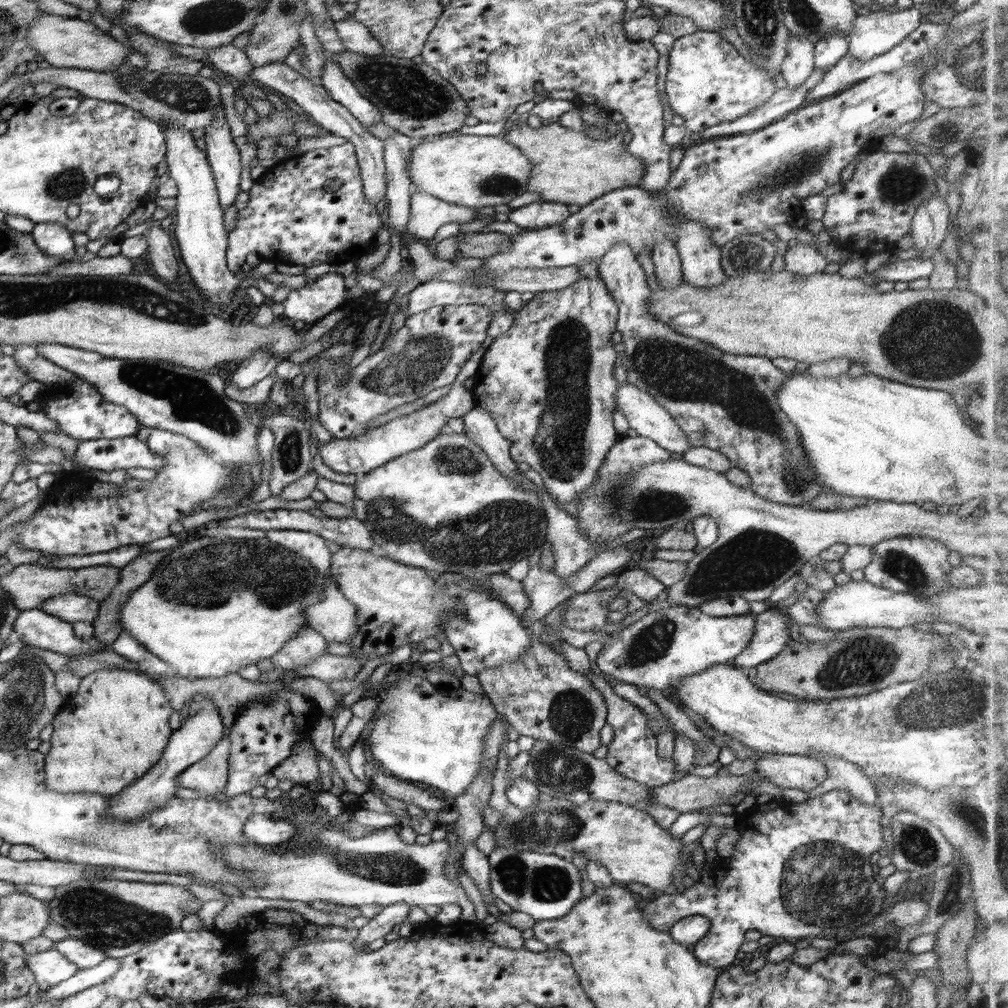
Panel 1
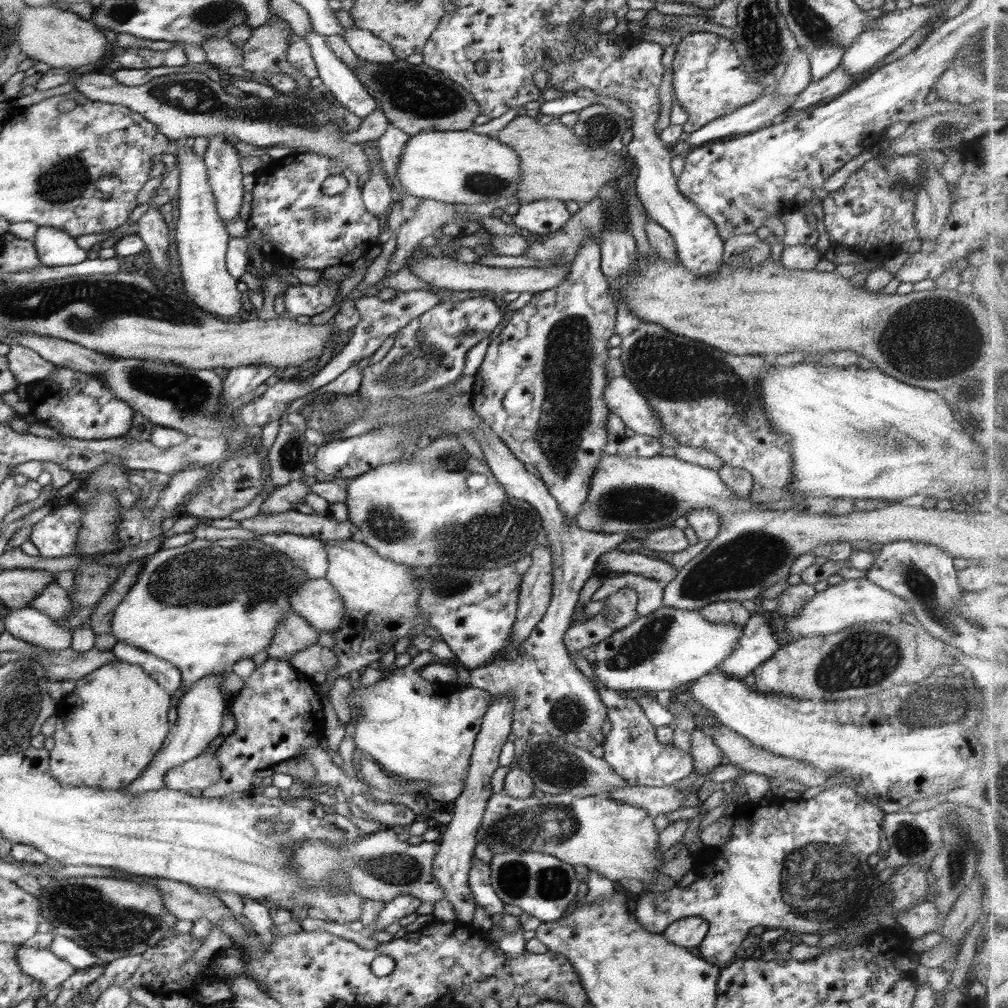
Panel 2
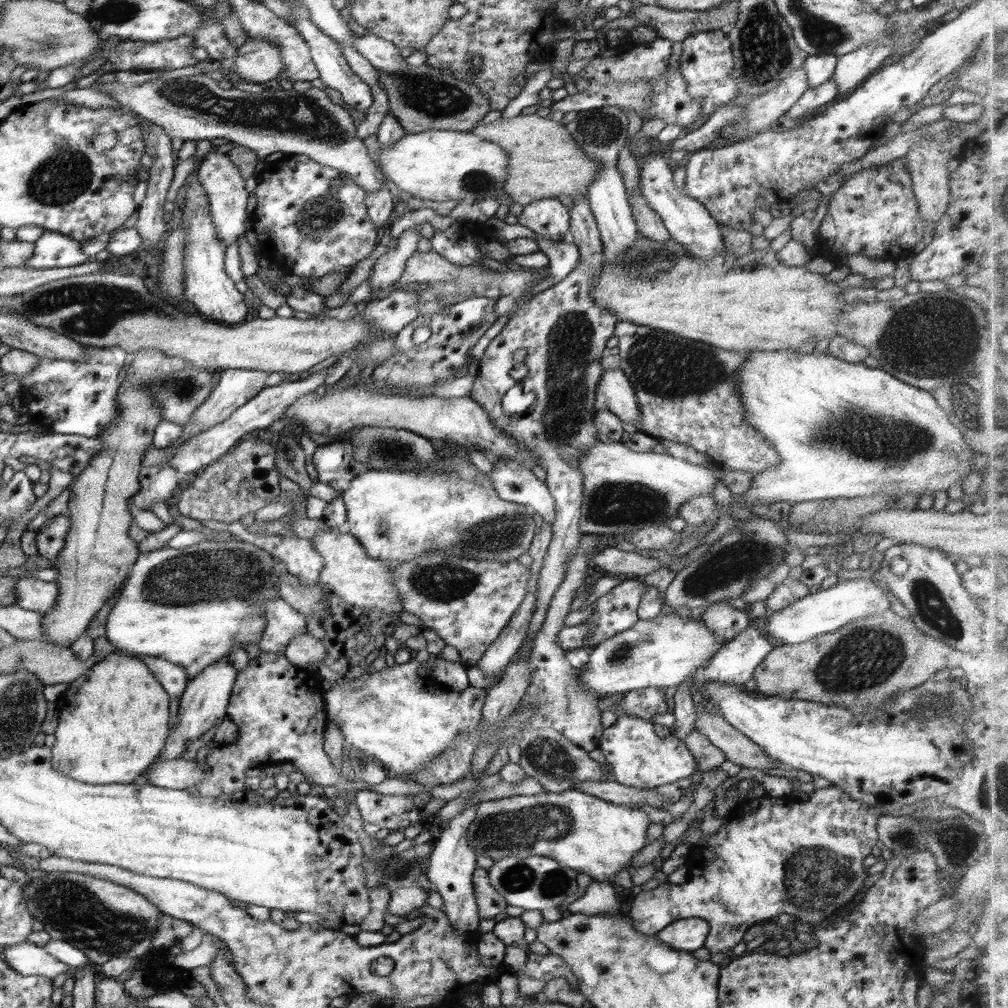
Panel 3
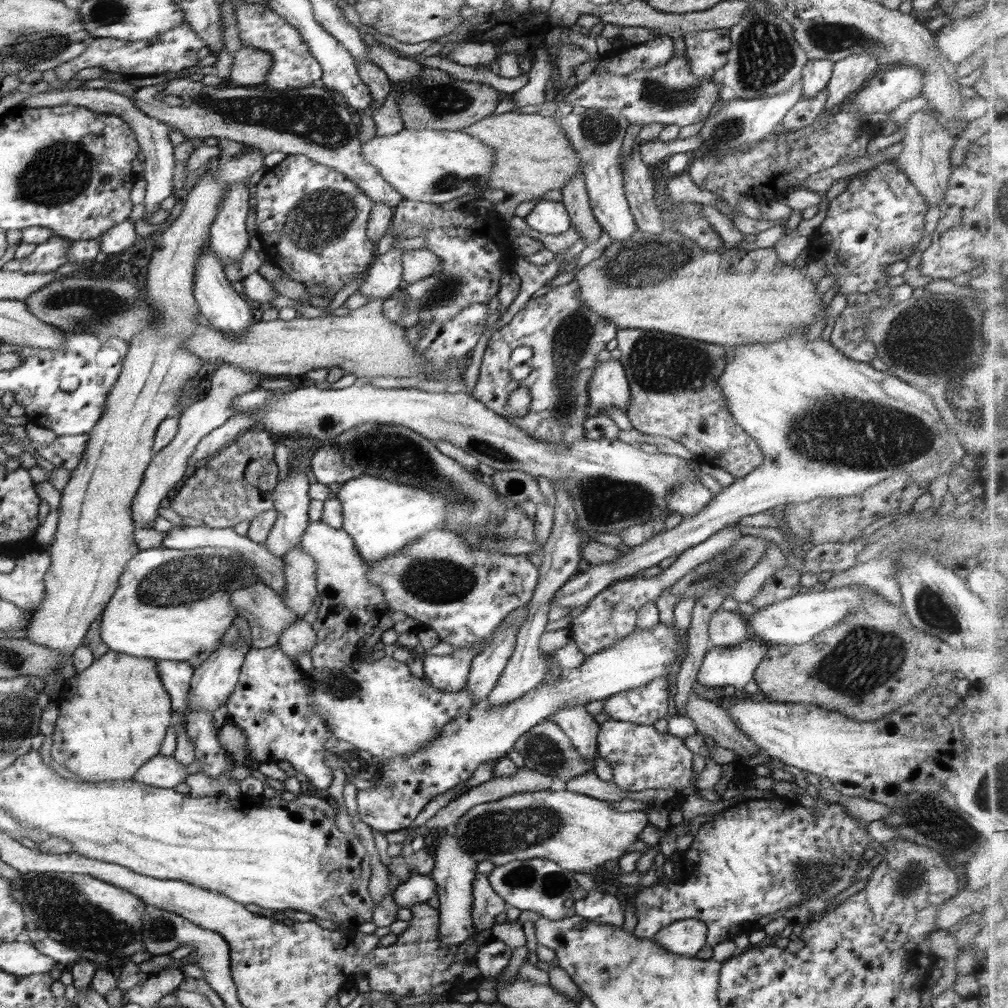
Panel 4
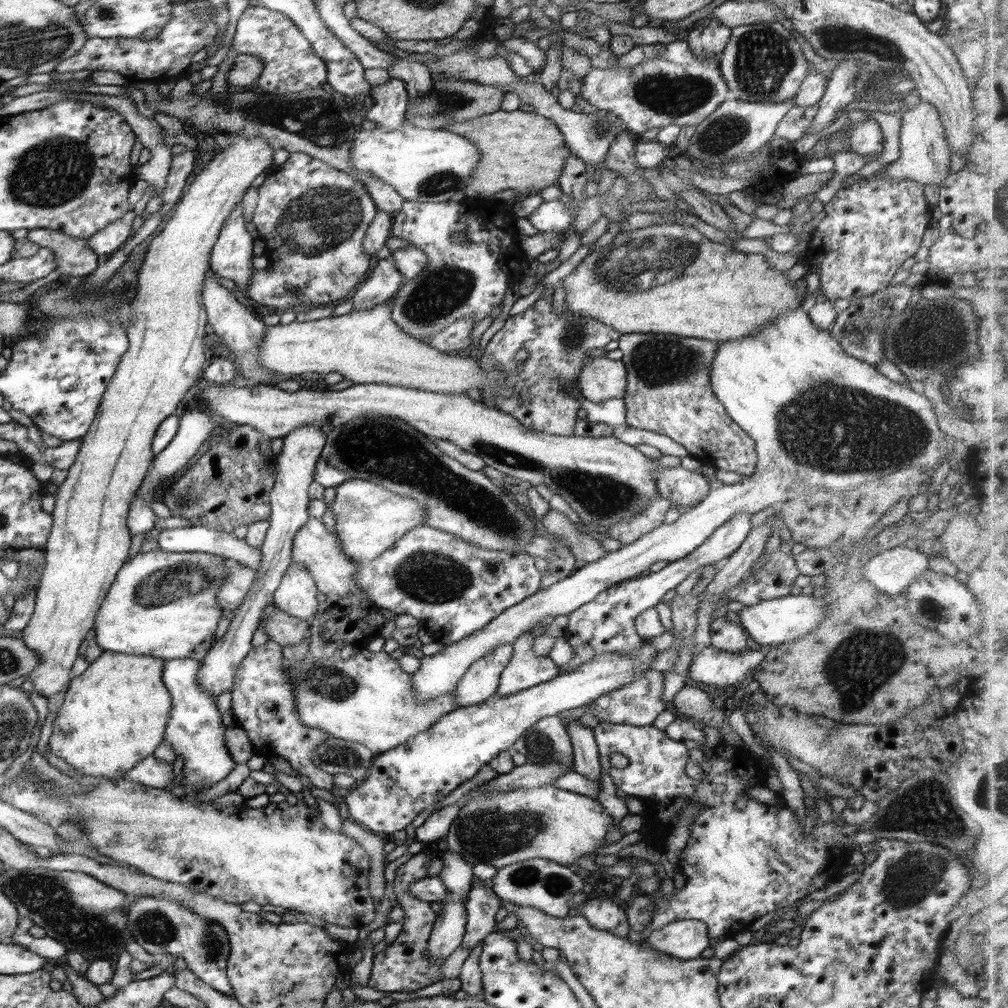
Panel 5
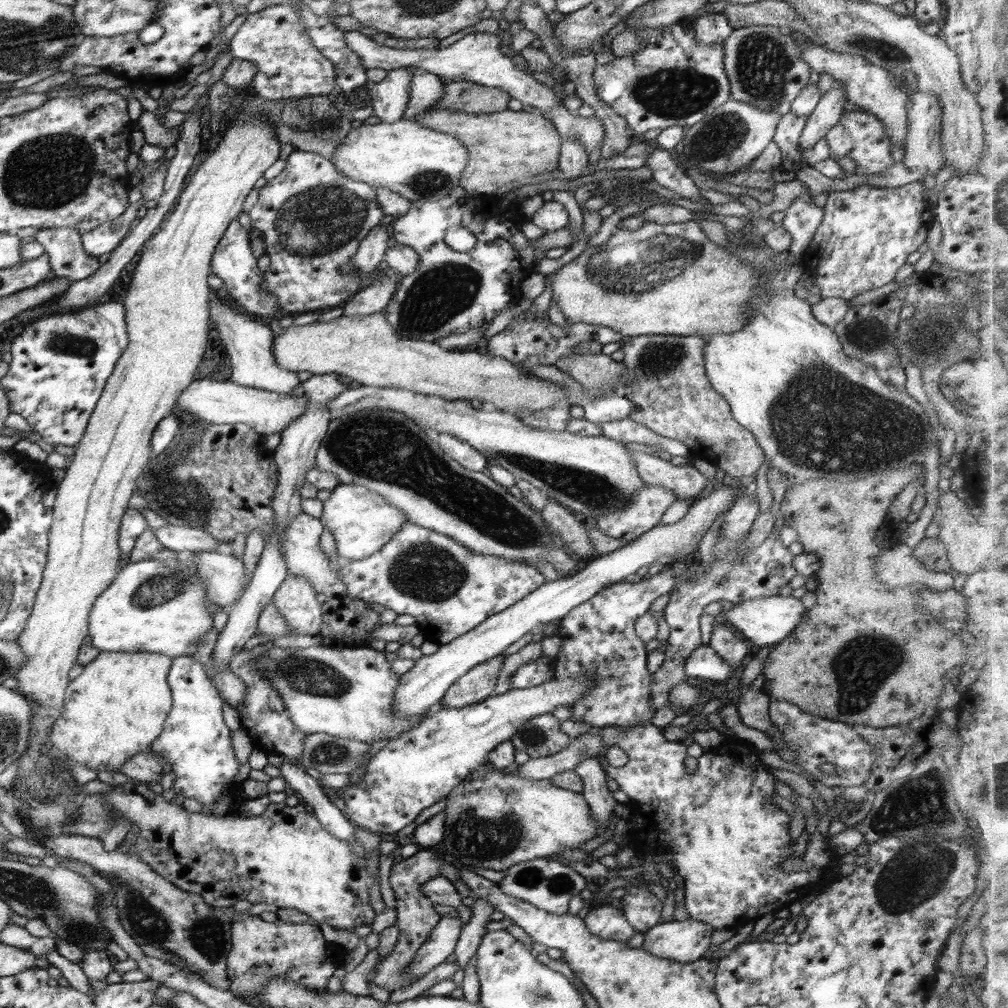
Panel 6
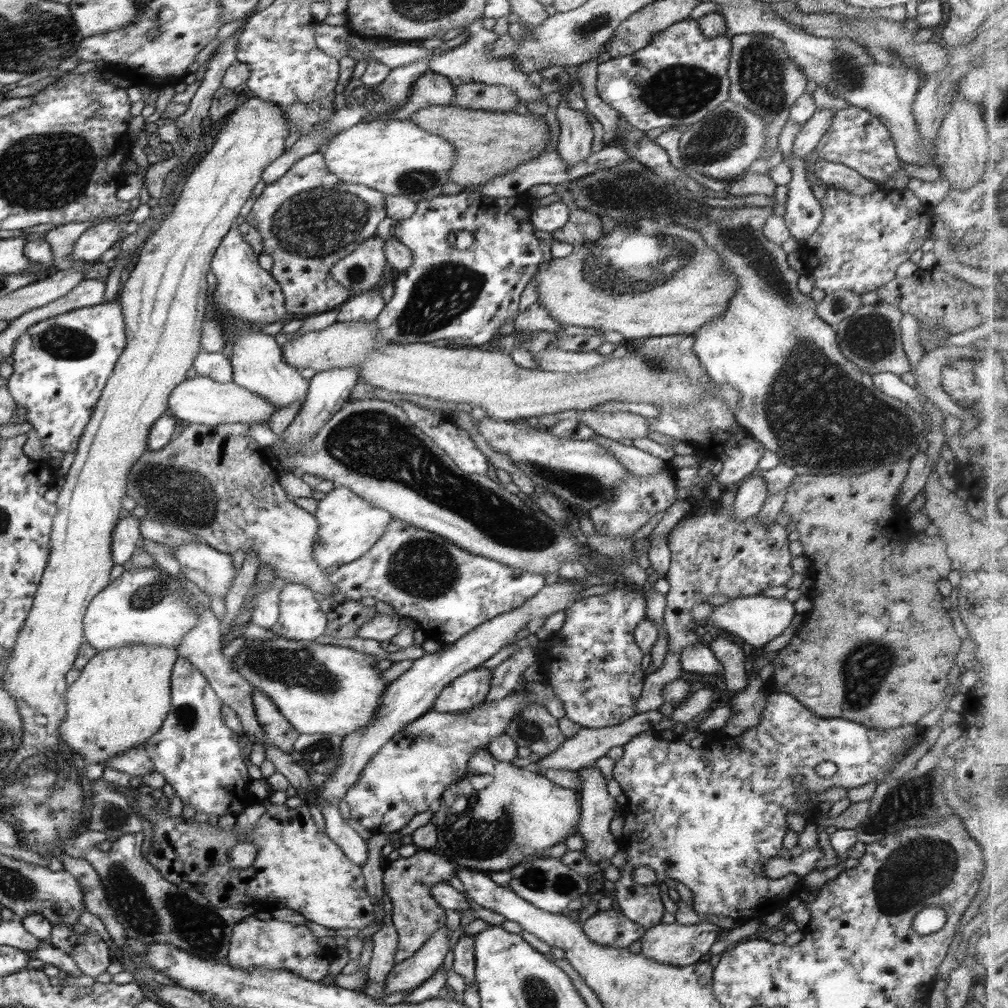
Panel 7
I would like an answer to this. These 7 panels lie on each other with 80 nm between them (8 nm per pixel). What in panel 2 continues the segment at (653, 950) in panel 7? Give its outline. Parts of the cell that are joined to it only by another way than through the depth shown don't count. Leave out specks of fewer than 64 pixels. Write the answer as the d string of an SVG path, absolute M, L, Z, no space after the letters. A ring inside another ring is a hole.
M698 917L682 918L668 926L663 936L684 949L698 948L709 932L709 923Z

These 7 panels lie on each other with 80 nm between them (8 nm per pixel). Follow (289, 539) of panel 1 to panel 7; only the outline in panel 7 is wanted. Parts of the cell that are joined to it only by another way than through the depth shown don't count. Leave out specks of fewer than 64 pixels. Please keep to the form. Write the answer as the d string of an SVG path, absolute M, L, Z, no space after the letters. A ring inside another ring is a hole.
M284 583L279 592L279 620L271 631L292 640L314 641L326 630L327 618L307 586Z

